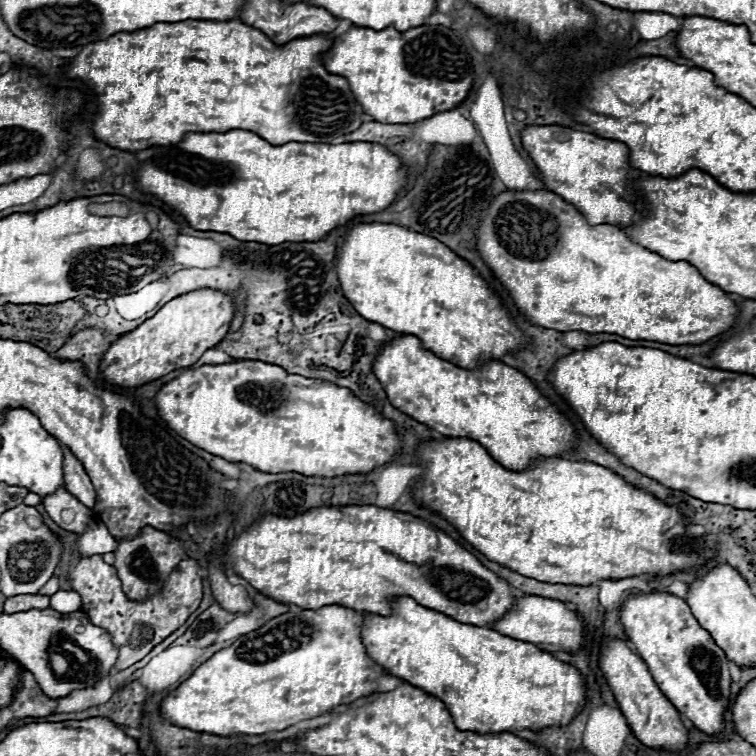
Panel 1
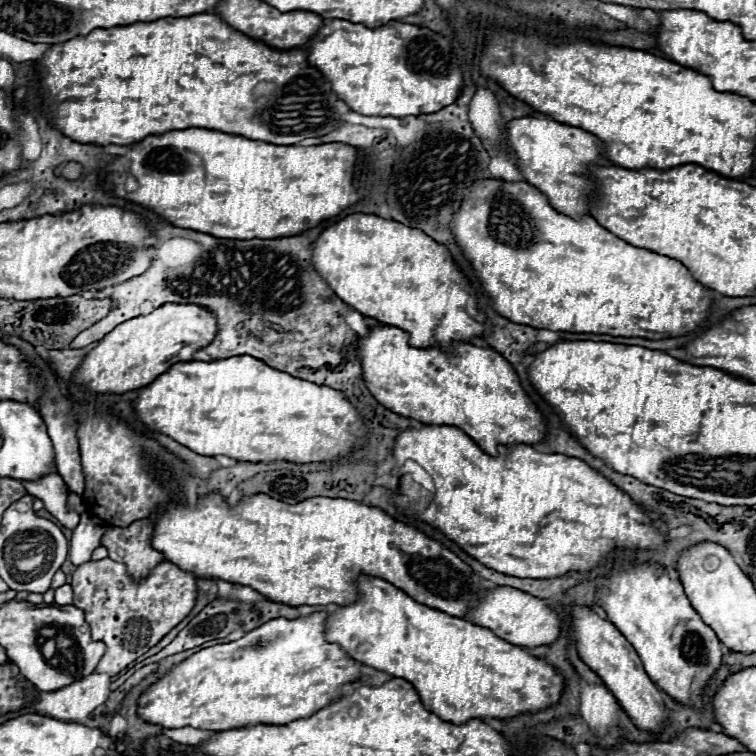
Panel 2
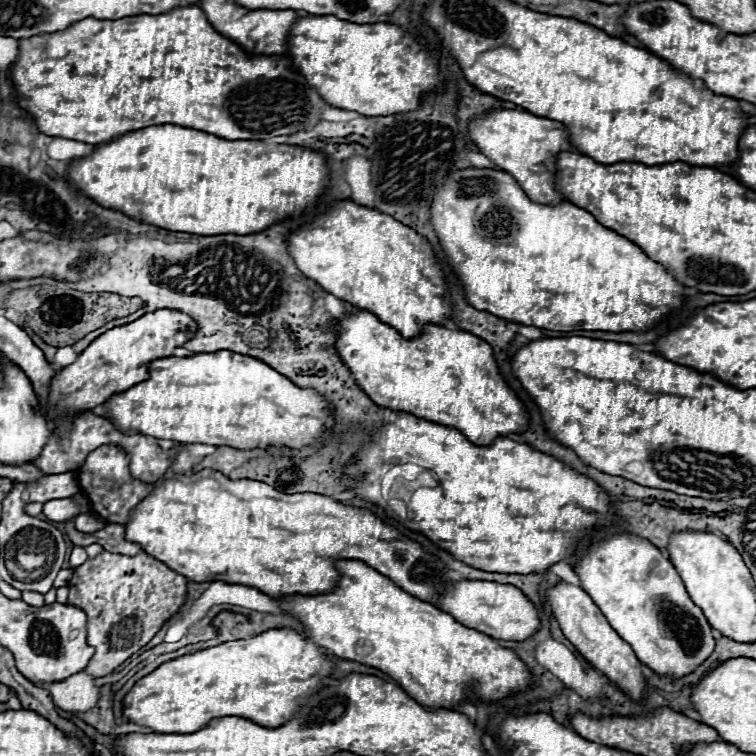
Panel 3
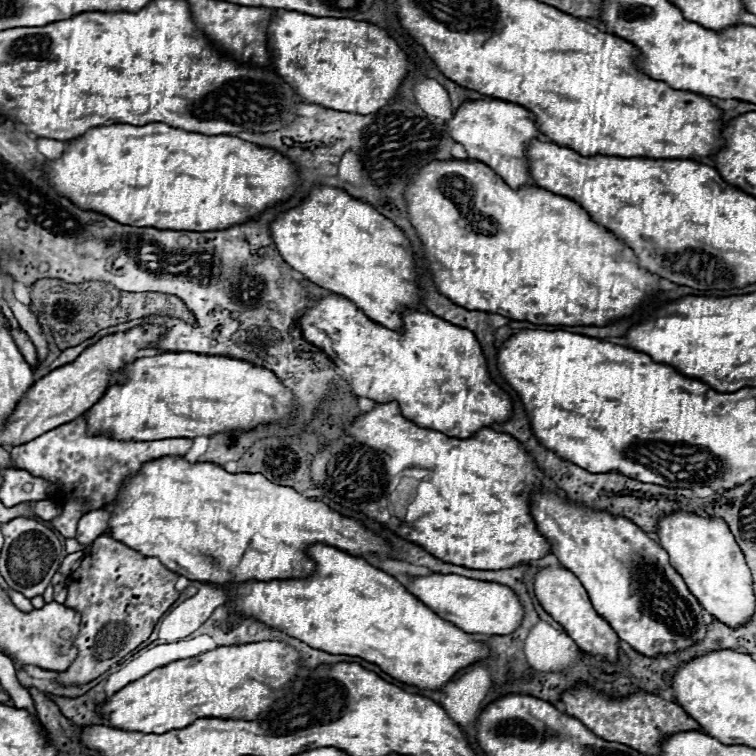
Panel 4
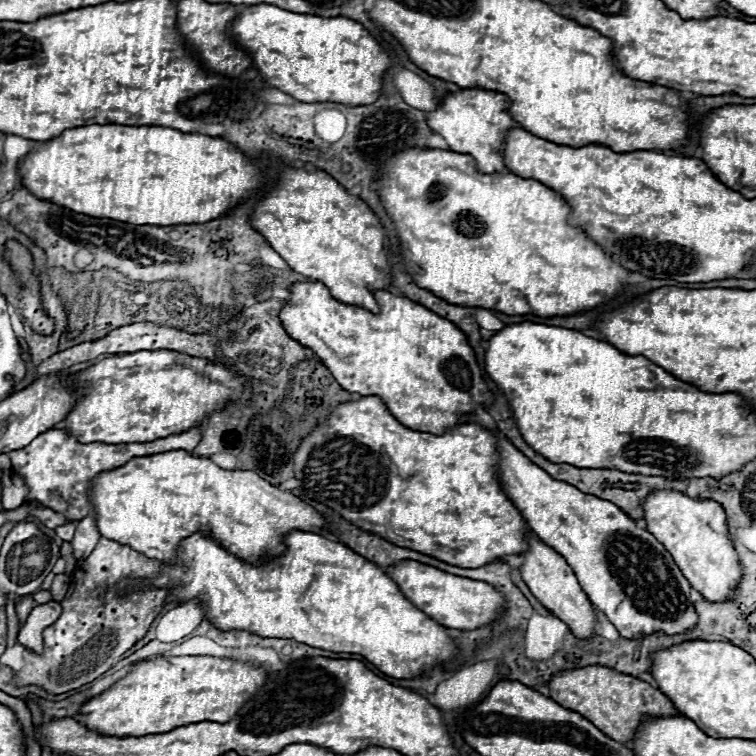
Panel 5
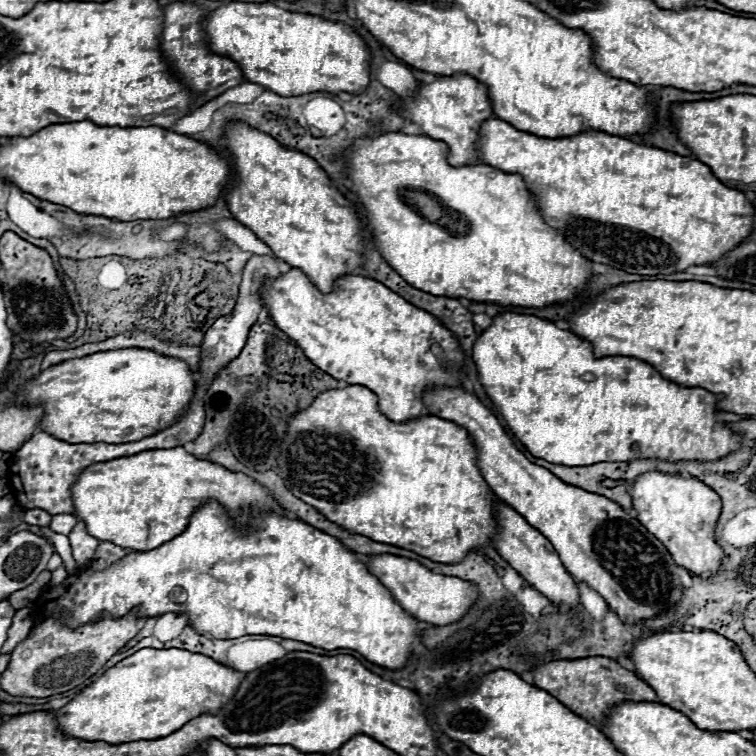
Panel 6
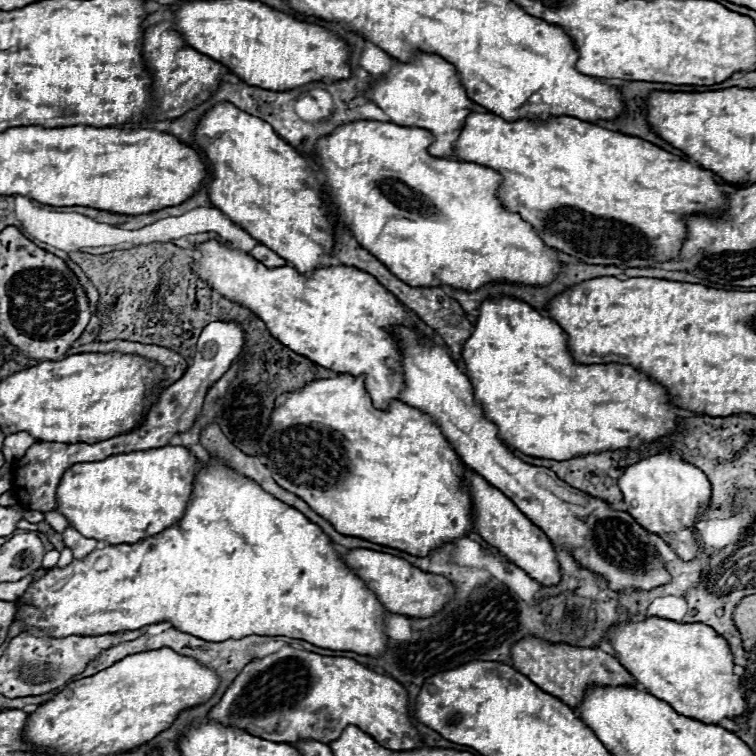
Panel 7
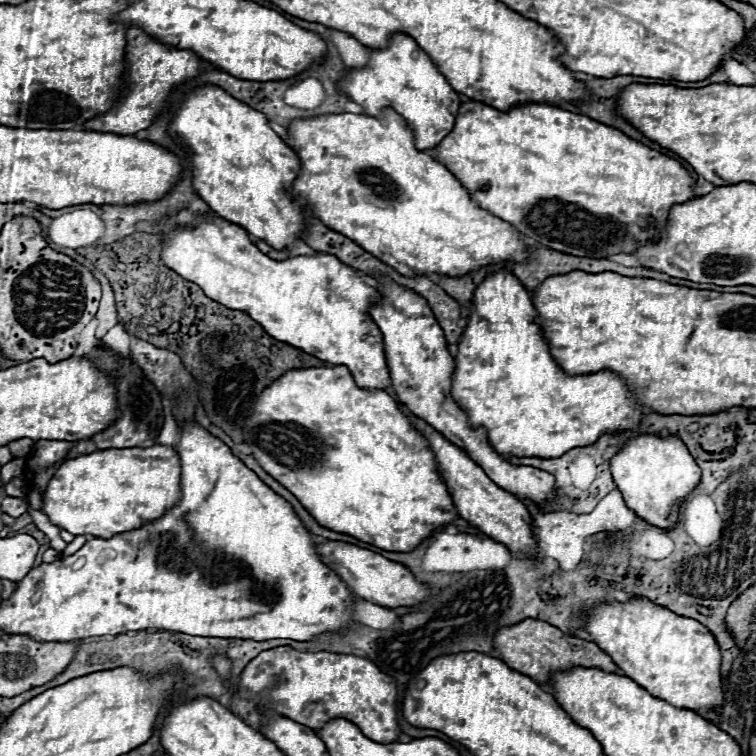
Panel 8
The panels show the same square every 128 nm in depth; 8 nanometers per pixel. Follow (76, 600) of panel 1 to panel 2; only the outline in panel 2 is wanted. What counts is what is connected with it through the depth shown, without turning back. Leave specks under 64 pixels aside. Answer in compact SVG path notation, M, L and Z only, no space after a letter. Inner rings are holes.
M64 584L64 586L56 588L56 600L54 600L54 604L66 606L70 602L72 602L72 588L70 588L70 584Z

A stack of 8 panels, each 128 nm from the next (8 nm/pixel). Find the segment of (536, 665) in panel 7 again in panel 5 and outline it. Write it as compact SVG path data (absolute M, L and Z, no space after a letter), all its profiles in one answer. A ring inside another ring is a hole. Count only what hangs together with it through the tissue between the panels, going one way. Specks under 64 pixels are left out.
M592 666L592 668L572 668L568 672L556 672L548 682L550 698L556 700L560 706L578 712L586 720L590 720L598 730L602 730L606 736L628 742L636 730L636 726L642 720L642 714L652 716L676 716L674 704L656 688L652 688L648 682L622 674L614 668L604 666Z

